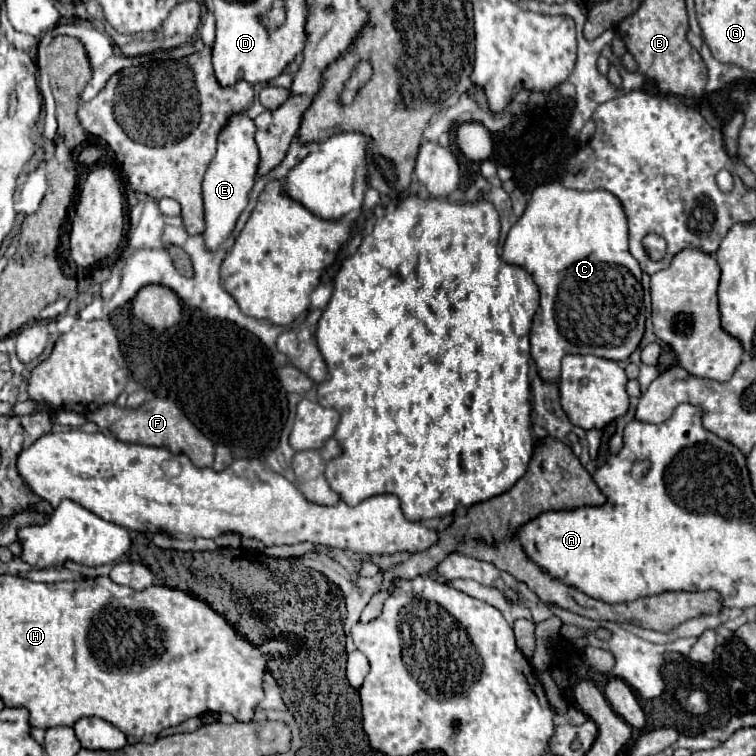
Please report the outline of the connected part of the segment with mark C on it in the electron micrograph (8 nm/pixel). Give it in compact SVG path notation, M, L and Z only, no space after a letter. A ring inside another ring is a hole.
M560 181L544 183L524 209L524 215L510 229L502 259L506 263L526 269L540 291L540 309L532 319L530 355L542 379L558 381L560 361L566 353L592 353L596 357L626 361L640 345L644 333L644 305L640 285L640 265L628 251L628 219L624 207L610 191L576 191L564 187Z

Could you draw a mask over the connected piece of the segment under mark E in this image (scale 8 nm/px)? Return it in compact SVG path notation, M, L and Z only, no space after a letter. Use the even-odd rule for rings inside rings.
M234 113L226 121L226 125L220 129L218 151L208 165L208 171L204 175L204 187L202 187L204 209L206 209L206 231L202 235L206 239L206 247L210 251L216 251L222 245L222 241L234 229L238 215L248 205L248 195L254 187L258 163L260 163L254 133L256 133L256 125L246 113Z

